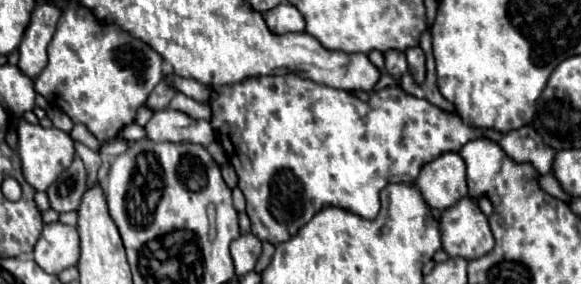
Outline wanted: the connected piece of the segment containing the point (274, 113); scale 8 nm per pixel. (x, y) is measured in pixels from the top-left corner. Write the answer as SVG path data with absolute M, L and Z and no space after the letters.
M297 74L251 76L237 84L219 86L219 88L209 88L193 78L191 80L181 80L177 76L167 76L167 78L173 84L177 84L177 88L185 96L211 106L211 126L215 130L215 138L217 130L233 130L231 164L239 176L239 188L247 200L247 216L251 220L253 234L259 240L271 242L275 246L291 240L319 210L327 206L337 206L361 218L373 220L379 214L379 192L387 184L391 182L411 184L425 162L437 158L441 152L459 152L463 144L481 136L501 144L501 148L507 154L511 154L515 162L531 162L541 174L553 174L557 150L547 146L531 126L523 126L503 134L489 128L477 128L465 124L459 116L445 112L427 100L419 100L411 94L405 94L401 88L377 90L373 92L367 104L347 90L335 90L299 78Z

